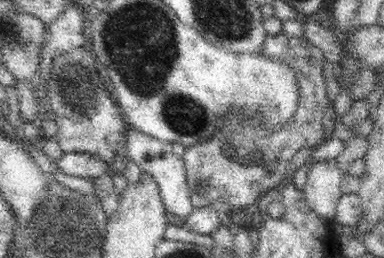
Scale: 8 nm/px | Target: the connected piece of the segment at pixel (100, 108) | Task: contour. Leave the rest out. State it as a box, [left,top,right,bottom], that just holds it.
[49,47,127,167]

